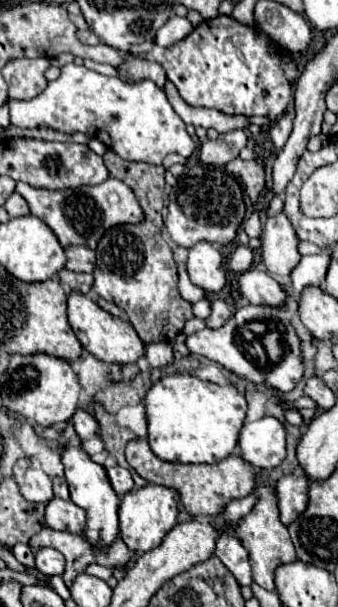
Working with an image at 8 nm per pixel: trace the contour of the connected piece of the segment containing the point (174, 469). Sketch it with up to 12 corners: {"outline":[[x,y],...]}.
{"outline":[[146,438],[126,446],[148,482],[176,488],[192,516],[246,498],[254,468],[238,454],[216,464],[160,460]]}

